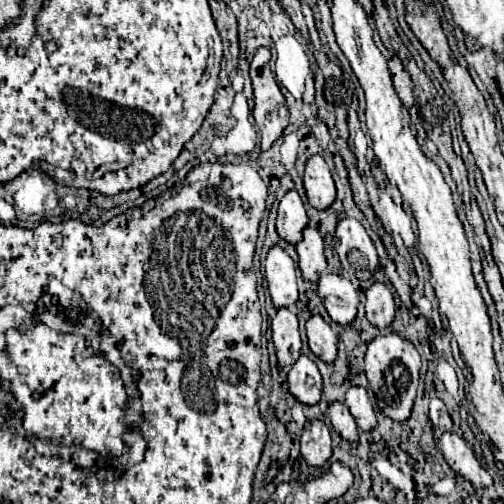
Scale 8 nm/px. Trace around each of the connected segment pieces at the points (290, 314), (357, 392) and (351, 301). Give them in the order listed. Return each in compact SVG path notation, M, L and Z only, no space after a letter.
M278 309L276 317L272 319L272 339L280 367L294 365L300 357L300 347L302 347L298 317L294 311Z
M350 387L344 405L350 409L360 431L372 431L376 427L376 415L370 405L368 391L364 387Z
M324 273L318 281L318 295L334 323L346 327L356 319L360 299L346 277L336 273Z

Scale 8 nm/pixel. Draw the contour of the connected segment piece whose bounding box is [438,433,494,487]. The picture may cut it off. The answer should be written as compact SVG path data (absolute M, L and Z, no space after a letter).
M444 433L440 437L440 451L448 465L464 479L468 479L476 487L490 487L494 481L486 469L476 461L472 447L456 433Z

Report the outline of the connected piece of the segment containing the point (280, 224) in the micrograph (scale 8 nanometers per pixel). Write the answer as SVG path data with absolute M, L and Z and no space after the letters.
M292 189L284 195L284 199L280 201L280 207L278 207L278 219L276 219L278 235L284 241L296 245L302 241L302 233L304 233L306 225L308 225L306 209L304 209L302 199L296 193L296 189Z

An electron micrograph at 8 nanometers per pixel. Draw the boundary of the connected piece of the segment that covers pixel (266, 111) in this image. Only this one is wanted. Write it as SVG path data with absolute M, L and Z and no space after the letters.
M260 47L250 63L250 79L254 91L254 121L260 127L260 149L266 151L282 135L288 125L286 99L270 69L270 49Z

